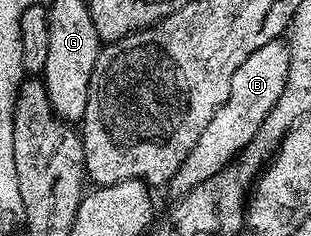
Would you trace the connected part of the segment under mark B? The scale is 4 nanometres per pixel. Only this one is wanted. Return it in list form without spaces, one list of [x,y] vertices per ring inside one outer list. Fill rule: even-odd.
[[[273,39],[268,41],[268,45],[260,45],[260,49],[256,49],[240,69],[236,69],[228,101],[216,109],[216,117],[208,121],[208,129],[200,133],[200,141],[192,145],[188,157],[184,157],[180,169],[170,179],[168,187],[175,191],[175,196],[186,195],[213,175],[222,174],[242,154],[242,150],[256,137],[260,125],[264,125],[264,117],[272,113],[272,105],[280,101],[280,93],[284,93],[284,81],[288,77],[289,60],[289,46],[282,39]]]

